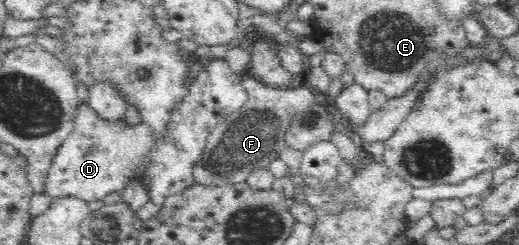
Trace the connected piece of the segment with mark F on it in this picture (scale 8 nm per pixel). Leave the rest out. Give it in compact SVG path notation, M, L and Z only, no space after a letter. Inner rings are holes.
M245 76L242 85L247 93L247 101L207 135L205 149L193 165L194 185L225 187L245 182L250 173L264 169L270 162L277 160L277 153L280 154L284 149L282 141L294 114L305 111L309 105L325 102L325 99L314 91L295 84L274 88ZM276 142L279 142L280 146L276 147Z

